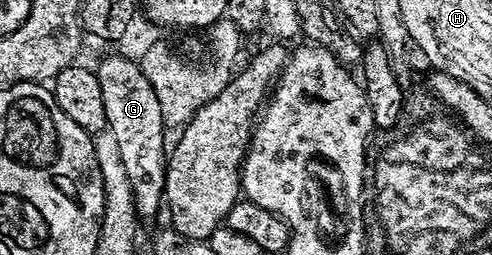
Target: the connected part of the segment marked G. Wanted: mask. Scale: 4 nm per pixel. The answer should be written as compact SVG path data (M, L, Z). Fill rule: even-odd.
M107 55L100 61L99 67L94 68L95 76L101 81L101 102L105 104L105 117L109 135L112 135L113 146L117 153L121 153L121 165L125 165L125 177L129 177L129 185L135 202L135 213L140 220L151 219L165 203L163 190L165 189L165 177L167 176L167 157L169 154L168 132L165 130L163 114L161 113L161 101L157 101L157 93L153 85L145 77L138 62L133 58L126 59L123 55Z

